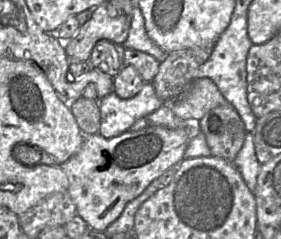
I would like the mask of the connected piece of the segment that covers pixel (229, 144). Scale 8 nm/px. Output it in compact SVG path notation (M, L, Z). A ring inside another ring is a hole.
M226 104L210 110L198 122L211 156L234 162L246 137L246 129L236 109Z

